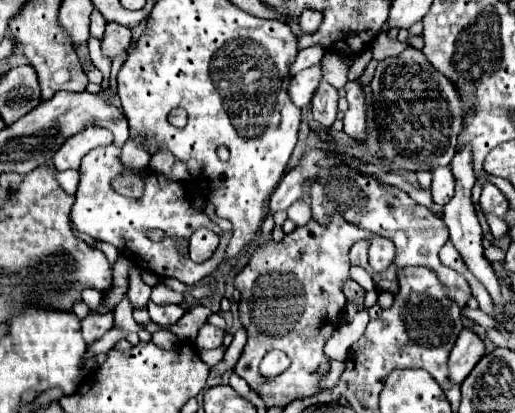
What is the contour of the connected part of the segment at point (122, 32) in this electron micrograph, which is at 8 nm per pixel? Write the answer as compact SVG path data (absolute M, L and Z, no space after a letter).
M108 24L104 40L102 40L102 52L104 52L104 56L114 58L122 50L126 50L130 46L130 42L132 42L130 28L126 28L122 24Z

